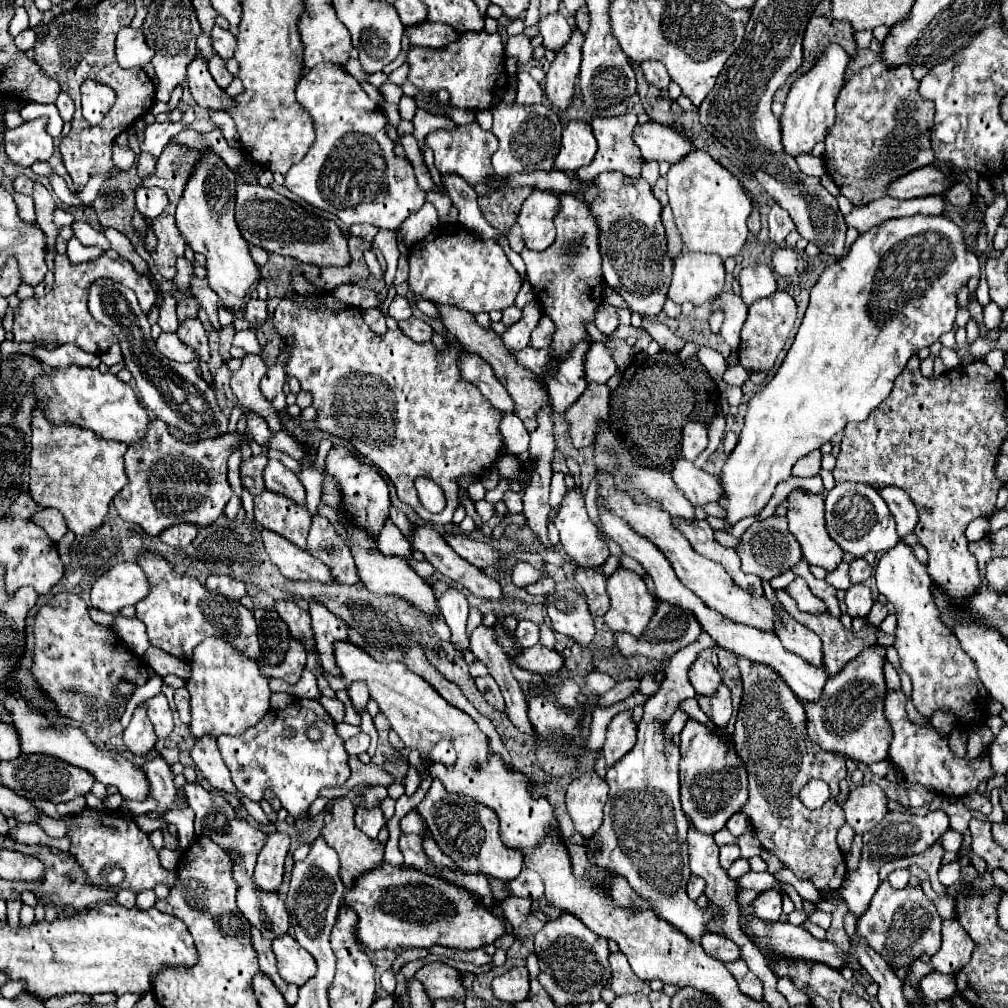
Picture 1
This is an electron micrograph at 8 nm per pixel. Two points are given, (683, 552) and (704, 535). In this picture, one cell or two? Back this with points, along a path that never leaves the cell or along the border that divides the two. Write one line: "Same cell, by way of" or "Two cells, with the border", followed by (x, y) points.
Two cells, with the border (672, 516), (673, 527), (685, 536), (685, 539), (689, 541), (691, 547), (699, 555), (720, 563), (737, 585), (757, 595)

